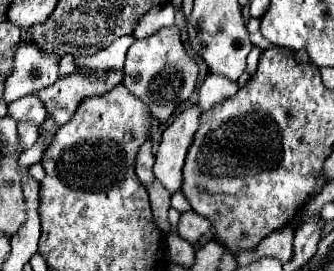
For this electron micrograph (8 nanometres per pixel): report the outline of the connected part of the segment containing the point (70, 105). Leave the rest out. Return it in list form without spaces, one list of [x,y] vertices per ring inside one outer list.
[[[117,69],[107,73],[107,81],[95,81],[83,73],[67,75],[45,89],[39,89],[37,97],[43,101],[49,117],[53,117],[57,125],[65,125],[85,97],[103,95],[105,91],[111,91],[115,85],[119,85],[121,79],[123,71]]]

